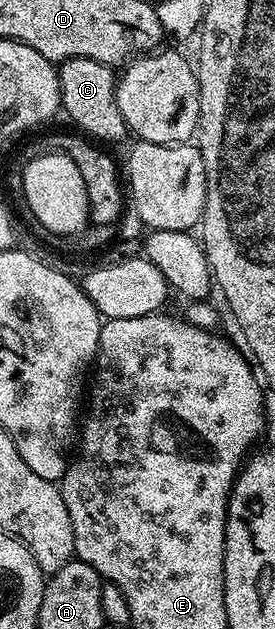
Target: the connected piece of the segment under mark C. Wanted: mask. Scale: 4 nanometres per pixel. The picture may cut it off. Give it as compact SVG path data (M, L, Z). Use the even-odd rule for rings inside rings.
M66 59L58 67L58 84L61 110L64 115L66 111L83 136L103 144L118 143L127 138L126 122L116 105L116 71L113 66L91 59Z

